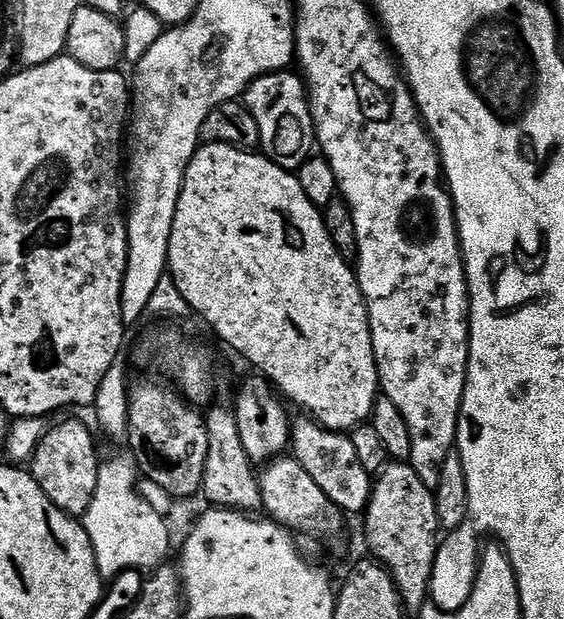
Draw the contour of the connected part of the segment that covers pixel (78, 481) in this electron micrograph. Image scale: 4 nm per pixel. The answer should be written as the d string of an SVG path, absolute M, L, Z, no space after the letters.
M70 418L59 426L53 425L47 429L28 469L34 475L36 484L44 488L44 496L48 496L56 508L81 519L88 512L88 504L92 504L92 496L96 496L96 480L100 469L98 442L84 423Z

